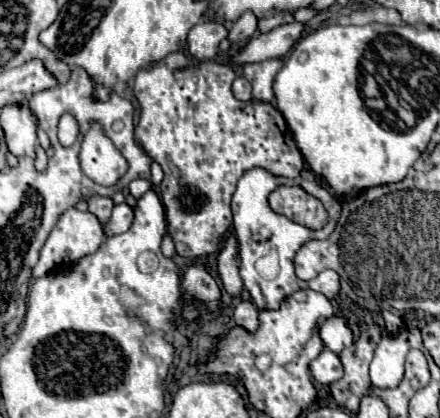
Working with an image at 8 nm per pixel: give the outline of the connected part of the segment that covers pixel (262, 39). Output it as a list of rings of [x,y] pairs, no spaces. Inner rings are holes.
[[[286,23],[270,33],[260,33],[258,37],[252,37],[240,53],[236,53],[230,63],[254,63],[254,61],[264,61],[264,59],[274,59],[274,57],[284,57],[296,41],[302,37],[304,23]]]

